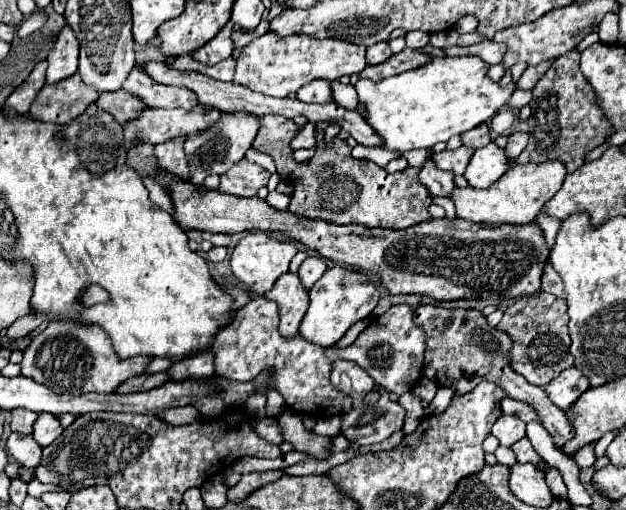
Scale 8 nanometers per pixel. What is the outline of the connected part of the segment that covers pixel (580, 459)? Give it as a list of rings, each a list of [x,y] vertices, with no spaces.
[[[591,443],[591,445],[583,447],[573,456],[573,460],[577,465],[581,465],[581,468],[591,467],[597,460],[593,450],[594,445],[595,443]]]

